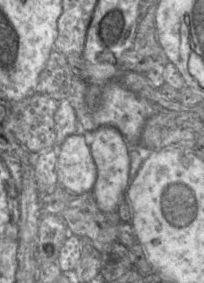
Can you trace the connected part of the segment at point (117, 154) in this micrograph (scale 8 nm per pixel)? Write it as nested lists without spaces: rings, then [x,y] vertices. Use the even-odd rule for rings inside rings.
[[[101,126],[88,135],[92,158],[97,168],[97,179],[92,189],[98,208],[103,212],[118,212],[120,201],[129,187],[131,146],[118,129]]]

